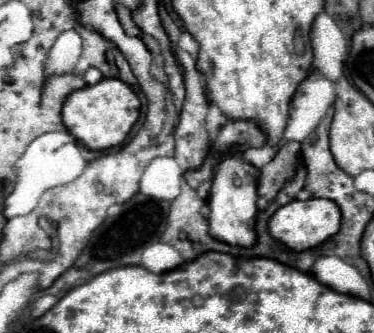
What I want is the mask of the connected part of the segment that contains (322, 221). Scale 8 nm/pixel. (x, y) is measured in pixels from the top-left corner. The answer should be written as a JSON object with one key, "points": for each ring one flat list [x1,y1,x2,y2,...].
{"points":[[311,198,305,202,293,200,287,206,279,208,269,220,271,236,297,252,303,252,303,250,323,244,327,238,335,236,339,232,339,228,341,228,339,206,331,204,331,200,319,200,319,198]]}

